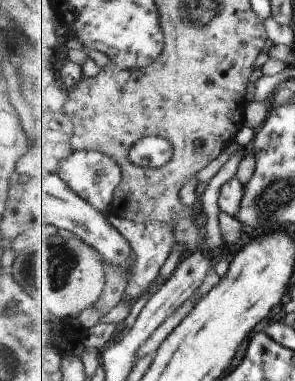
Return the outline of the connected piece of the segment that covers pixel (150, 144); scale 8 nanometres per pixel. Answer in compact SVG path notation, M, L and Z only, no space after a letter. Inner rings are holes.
M150 136L137 141L131 149L130 158L136 168L159 168L173 158L173 146L163 137Z

